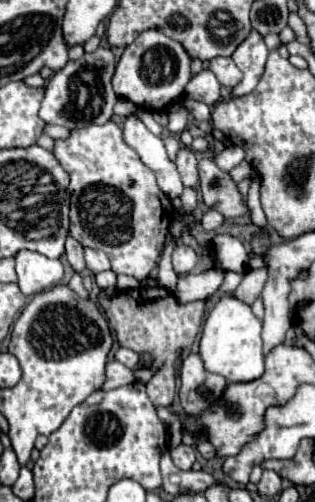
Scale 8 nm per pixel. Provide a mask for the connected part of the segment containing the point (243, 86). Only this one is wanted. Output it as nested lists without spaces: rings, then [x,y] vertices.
[[[252,31],[244,39],[244,43],[240,43],[236,47],[236,51],[232,53],[232,61],[244,73],[242,81],[232,89],[232,95],[246,95],[246,93],[254,91],[254,87],[258,85],[258,79],[262,77],[266,57],[268,57],[268,49],[266,49],[260,33]]]

